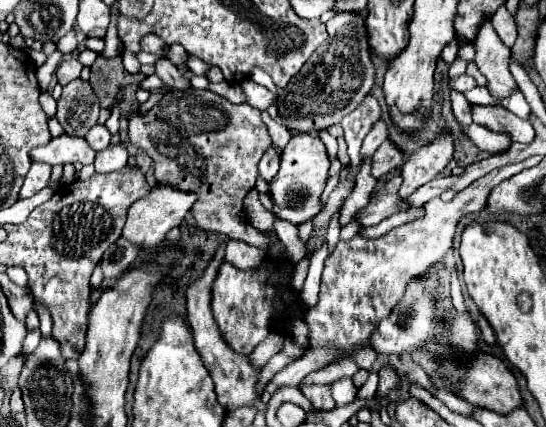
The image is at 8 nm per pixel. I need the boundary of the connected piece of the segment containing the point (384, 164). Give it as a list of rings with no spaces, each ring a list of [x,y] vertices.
[[[385,141],[375,153],[373,153],[373,177],[381,179],[385,173],[389,173],[393,167],[401,165],[405,161],[405,153],[393,143]]]

